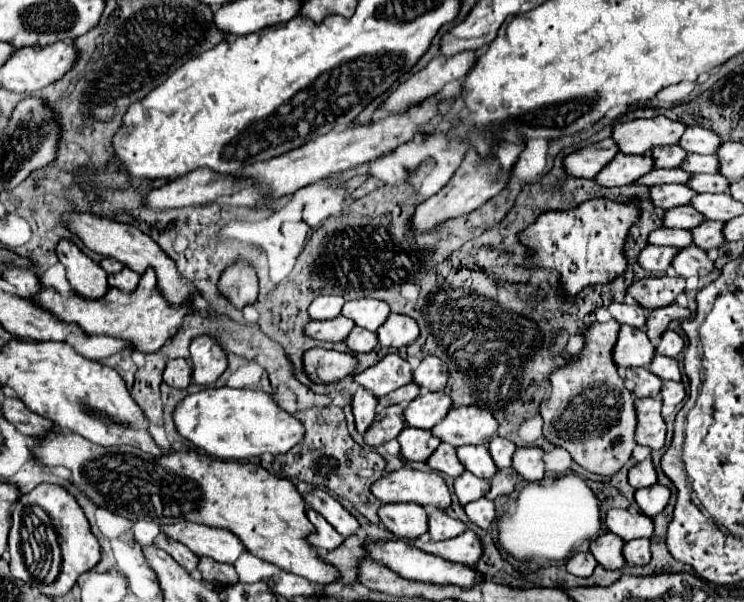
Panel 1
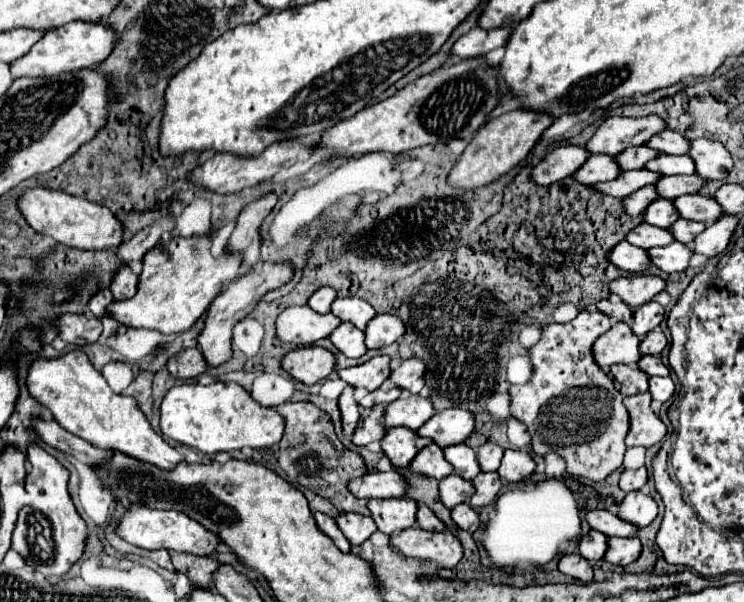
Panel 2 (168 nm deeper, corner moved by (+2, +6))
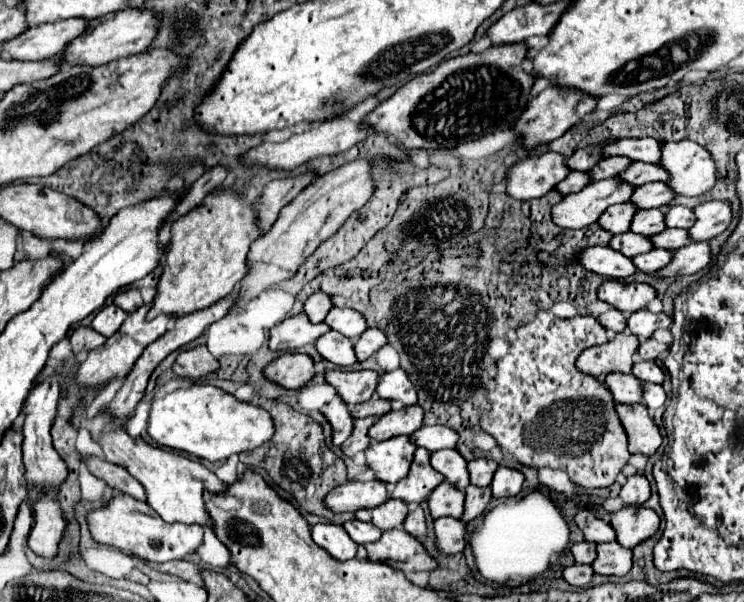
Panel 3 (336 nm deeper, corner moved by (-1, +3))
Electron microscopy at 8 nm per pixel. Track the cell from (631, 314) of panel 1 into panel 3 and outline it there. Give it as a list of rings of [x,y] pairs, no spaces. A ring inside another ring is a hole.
[[[609,308],[605,314],[597,316],[597,322],[599,322],[605,330],[609,330],[611,334],[619,334],[619,332],[623,332],[625,326],[627,326],[627,320],[625,320],[623,314],[619,314],[615,308]]]

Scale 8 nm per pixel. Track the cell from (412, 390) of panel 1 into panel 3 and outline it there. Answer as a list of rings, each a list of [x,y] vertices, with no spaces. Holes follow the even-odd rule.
[[[371,398],[363,404],[355,404],[355,408],[351,410],[353,418],[365,418],[365,416],[383,416],[391,410],[391,402],[387,400],[379,400],[379,398]]]

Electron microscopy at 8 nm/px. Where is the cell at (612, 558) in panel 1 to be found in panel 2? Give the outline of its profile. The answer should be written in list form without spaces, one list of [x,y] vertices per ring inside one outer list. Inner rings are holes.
[[[590,531],[580,539],[580,555],[588,561],[600,561],[604,559],[608,549],[608,537],[600,531]]]

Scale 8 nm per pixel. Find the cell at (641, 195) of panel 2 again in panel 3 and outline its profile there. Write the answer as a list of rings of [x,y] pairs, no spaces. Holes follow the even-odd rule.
[[[627,202],[627,204],[613,204],[611,208],[607,208],[607,212],[601,214],[601,218],[597,222],[599,222],[599,226],[605,232],[621,234],[621,232],[629,230],[633,214],[635,214],[635,208],[631,208],[631,202]]]

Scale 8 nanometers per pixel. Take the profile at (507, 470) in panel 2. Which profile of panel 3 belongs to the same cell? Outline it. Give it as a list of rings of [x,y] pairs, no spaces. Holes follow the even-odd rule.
[[[497,468],[495,476],[493,476],[493,482],[491,482],[491,492],[493,492],[493,498],[509,498],[509,496],[517,496],[523,488],[523,474],[517,472],[517,470],[511,470],[511,468]]]

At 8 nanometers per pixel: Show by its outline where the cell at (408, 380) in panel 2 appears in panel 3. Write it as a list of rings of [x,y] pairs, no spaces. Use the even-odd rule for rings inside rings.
[[[397,368],[393,372],[387,372],[379,378],[379,384],[377,384],[377,390],[379,398],[385,398],[385,400],[397,400],[401,402],[403,406],[413,406],[417,404],[417,396],[415,396],[415,388],[413,384],[407,380],[407,374]]]

